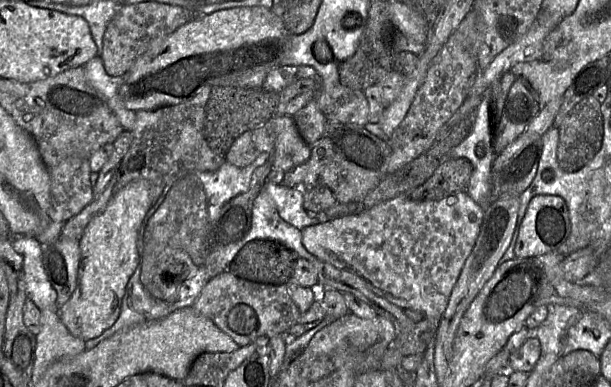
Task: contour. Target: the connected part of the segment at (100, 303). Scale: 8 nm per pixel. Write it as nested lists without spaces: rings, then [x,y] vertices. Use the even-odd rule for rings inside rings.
[[[146,178],[130,182],[111,198],[106,208],[95,216],[84,230],[79,241],[81,260],[76,288],[70,299],[58,308],[59,317],[69,332],[75,337],[84,341],[98,337],[118,319],[127,283],[139,262],[137,250],[139,229],[146,214],[160,197],[163,188],[164,184],[158,186]]]

